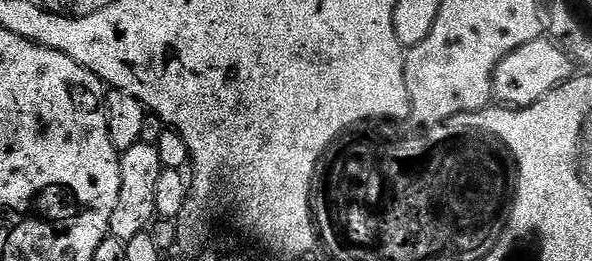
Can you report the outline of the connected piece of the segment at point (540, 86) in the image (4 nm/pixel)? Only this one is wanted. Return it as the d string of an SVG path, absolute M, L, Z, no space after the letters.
M543 36L516 48L504 58L494 73L494 97L495 103L506 108L521 108L536 104L544 96L551 94L556 88L560 88L565 82L575 77L575 63L569 54L549 37Z

